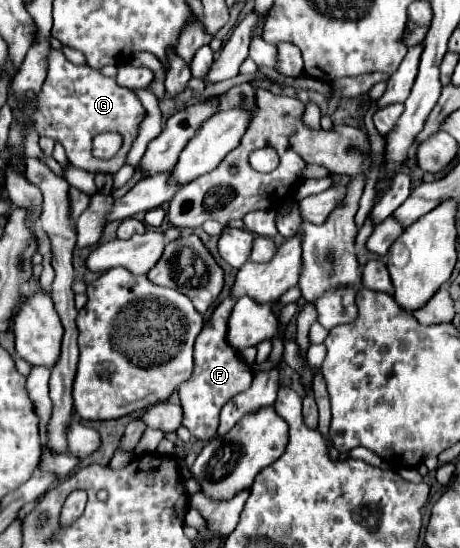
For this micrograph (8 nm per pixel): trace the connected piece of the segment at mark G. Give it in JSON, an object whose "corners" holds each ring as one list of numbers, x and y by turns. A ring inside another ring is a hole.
{"corners":[[49,48,49,72,45,78,45,86,41,88,41,96,29,96,29,100,37,100,37,112,33,112,33,128,39,132,39,136,57,140,65,148,65,154,75,168,95,174,115,174,125,164,127,152,131,150,131,144,137,138,139,126,145,118,145,108,141,106,141,100,135,92,117,86,115,78,107,78,87,64,77,66,69,62,63,52,55,48],[107,130,123,134,123,148,109,162,97,160,91,154,93,136]]}

